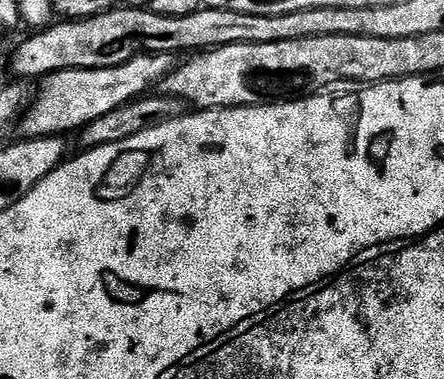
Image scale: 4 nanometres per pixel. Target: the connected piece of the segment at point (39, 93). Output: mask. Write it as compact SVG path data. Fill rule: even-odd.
M162 52L156 56L138 56L121 66L108 68L74 68L61 70L46 77L34 93L29 107L22 113L22 135L27 138L37 136L62 136L67 132L78 133L87 125L97 122L104 114L125 106L130 100L146 96L154 86L162 85L163 79L177 66L172 53Z

